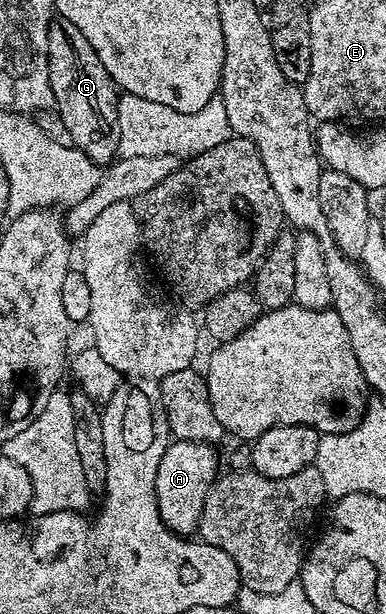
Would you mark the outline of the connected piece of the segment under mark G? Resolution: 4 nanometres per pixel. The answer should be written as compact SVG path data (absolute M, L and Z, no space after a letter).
M52 20L47 25L47 71L55 101L53 109L60 114L72 146L85 152L85 156L100 168L110 166L119 153L117 87L109 72L105 72L97 52L93 52L89 40L85 40L73 24Z

